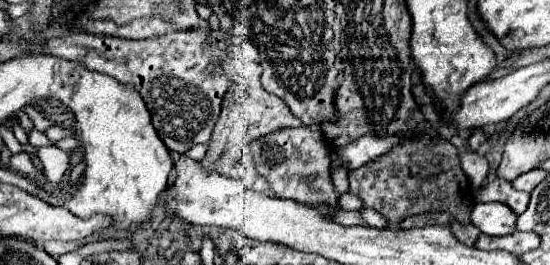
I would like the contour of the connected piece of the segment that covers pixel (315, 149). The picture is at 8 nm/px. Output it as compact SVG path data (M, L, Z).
M287 127L273 135L265 135L251 143L251 157L257 171L267 179L271 191L277 197L295 199L299 203L331 203L337 207L339 193L329 179L329 147L325 145L321 131L309 131L307 127Z

